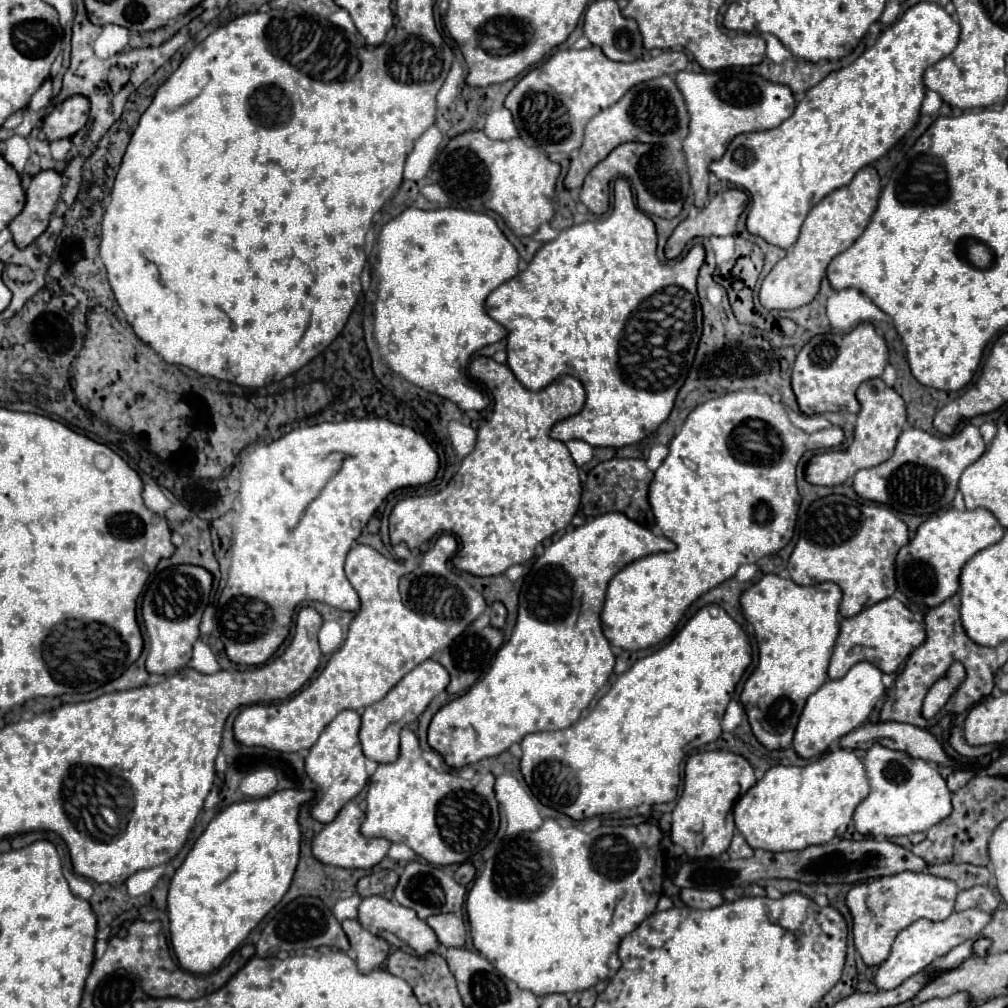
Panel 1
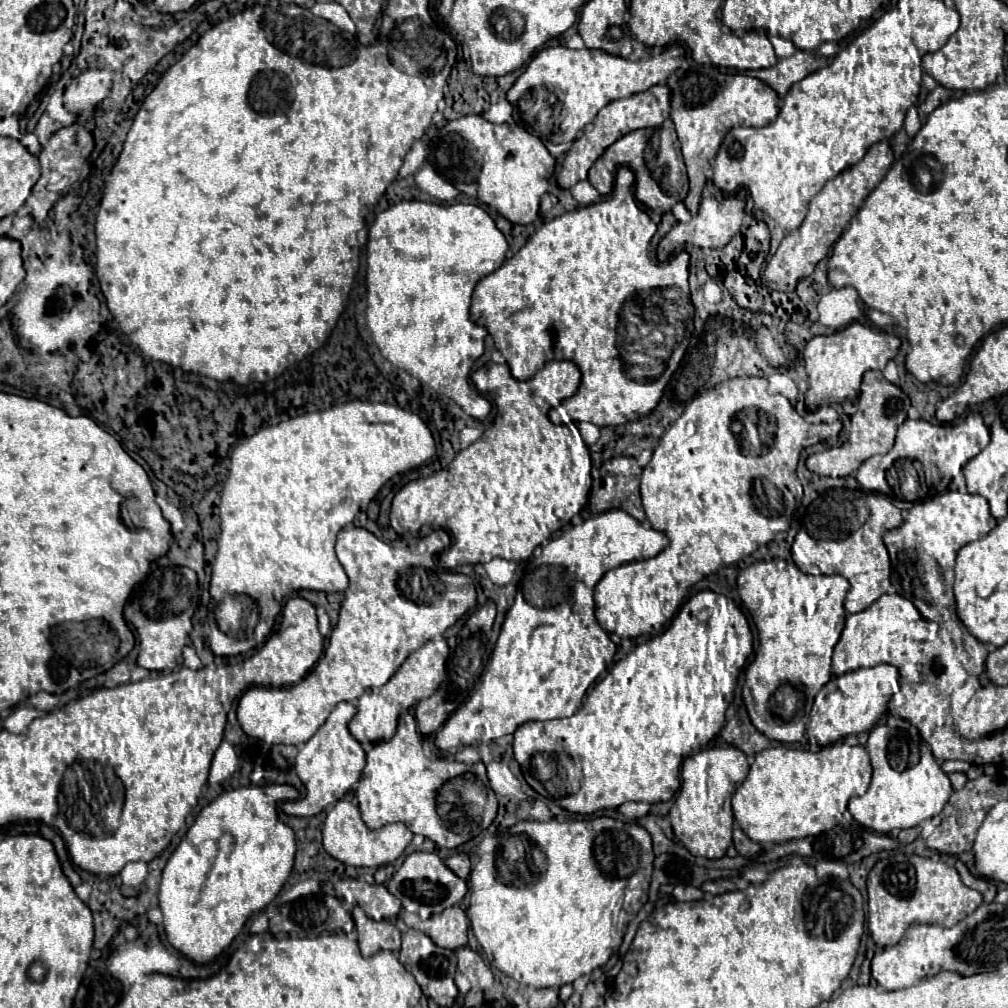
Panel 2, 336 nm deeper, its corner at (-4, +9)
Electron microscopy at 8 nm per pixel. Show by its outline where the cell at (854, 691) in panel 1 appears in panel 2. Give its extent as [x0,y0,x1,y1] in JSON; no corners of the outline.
[806,663,898,746]

